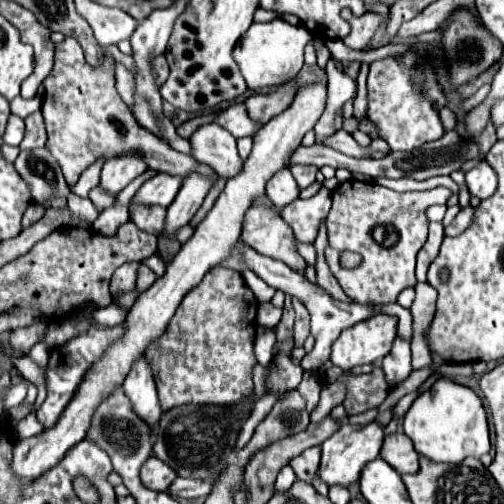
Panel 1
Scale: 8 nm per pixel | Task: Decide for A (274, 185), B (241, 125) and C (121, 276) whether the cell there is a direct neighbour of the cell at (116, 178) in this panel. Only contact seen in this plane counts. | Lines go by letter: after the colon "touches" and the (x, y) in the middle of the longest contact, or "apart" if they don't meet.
A: apart
B: apart
C: apart

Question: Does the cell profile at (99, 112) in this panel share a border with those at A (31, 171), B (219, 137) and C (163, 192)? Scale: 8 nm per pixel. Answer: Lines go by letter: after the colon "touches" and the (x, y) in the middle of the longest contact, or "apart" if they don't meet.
A: touches (59, 165)
B: touches (204, 163)
C: touches (171, 174)

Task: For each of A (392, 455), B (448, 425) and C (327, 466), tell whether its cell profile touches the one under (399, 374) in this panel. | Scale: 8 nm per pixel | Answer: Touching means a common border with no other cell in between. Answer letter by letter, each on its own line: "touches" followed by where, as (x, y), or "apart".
A: apart
B: apart
C: apart

